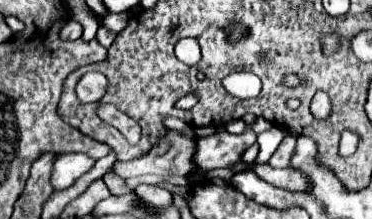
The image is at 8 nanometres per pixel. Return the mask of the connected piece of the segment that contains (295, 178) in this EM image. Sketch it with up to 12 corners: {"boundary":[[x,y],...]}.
{"boundary":[[247,165],[247,171],[275,187],[299,191],[309,181],[295,169]]}

